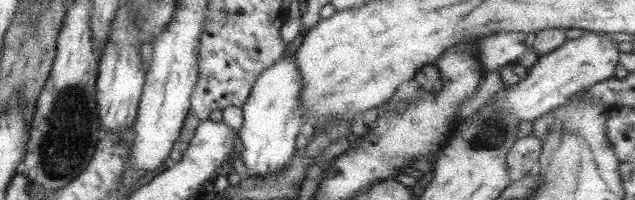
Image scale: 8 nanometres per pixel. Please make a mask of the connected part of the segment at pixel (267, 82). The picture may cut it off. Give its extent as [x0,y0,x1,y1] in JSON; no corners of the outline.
[236,53,305,177]

